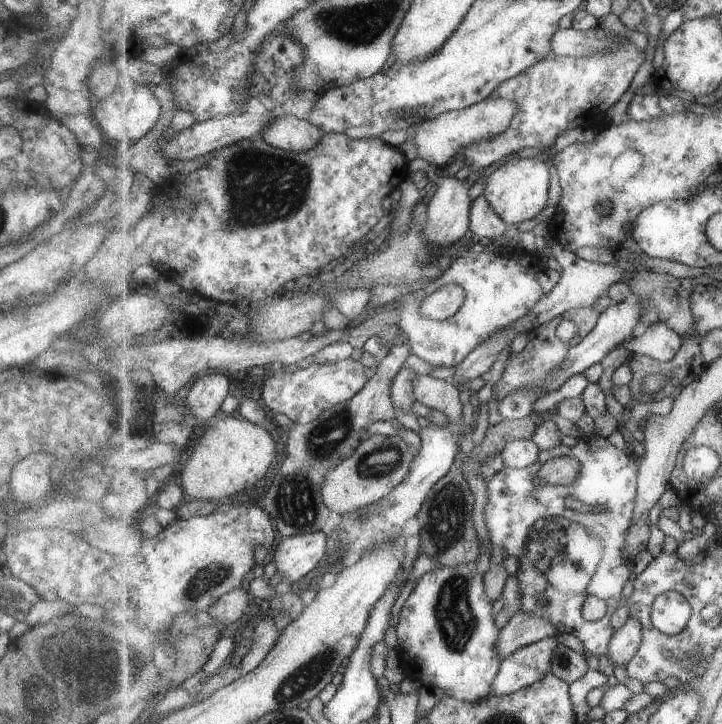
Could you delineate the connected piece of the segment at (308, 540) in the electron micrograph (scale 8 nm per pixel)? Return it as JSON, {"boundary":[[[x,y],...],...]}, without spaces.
{"boundary":[[[325,532],[282,537],[273,554],[277,573],[286,584],[298,583],[327,557],[329,541]]]}

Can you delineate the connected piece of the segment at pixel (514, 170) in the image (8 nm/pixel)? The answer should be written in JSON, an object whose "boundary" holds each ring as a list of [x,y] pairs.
{"boundary":[[[539,156],[511,158],[489,174],[482,194],[485,194],[485,198],[489,200],[489,204],[492,204],[493,210],[511,229],[545,210],[548,206],[549,186],[551,186],[551,170],[543,158],[539,158]]]}

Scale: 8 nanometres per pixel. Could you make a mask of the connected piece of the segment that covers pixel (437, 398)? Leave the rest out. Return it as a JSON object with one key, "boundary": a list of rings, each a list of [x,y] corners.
{"boundary":[[[418,375],[414,380],[414,390],[418,402],[430,409],[440,410],[448,421],[461,422],[463,404],[459,400],[461,391],[451,381],[431,375]]]}

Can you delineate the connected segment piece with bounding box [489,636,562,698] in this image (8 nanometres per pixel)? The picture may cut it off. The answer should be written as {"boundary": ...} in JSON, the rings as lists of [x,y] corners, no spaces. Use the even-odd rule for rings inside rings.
{"boundary":[[[549,636],[520,648],[502,660],[499,676],[491,686],[489,697],[505,698],[549,676],[553,672],[553,656],[561,645],[557,642],[557,636]]]}

